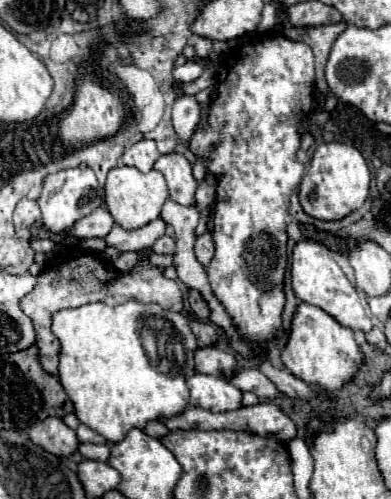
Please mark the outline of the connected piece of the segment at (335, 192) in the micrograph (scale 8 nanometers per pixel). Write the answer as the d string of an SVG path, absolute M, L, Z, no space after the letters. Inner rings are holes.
M337 141L321 143L313 153L309 173L305 173L299 185L299 201L305 213L309 213L311 217L337 221L363 205L369 195L369 183L371 171L357 147Z

